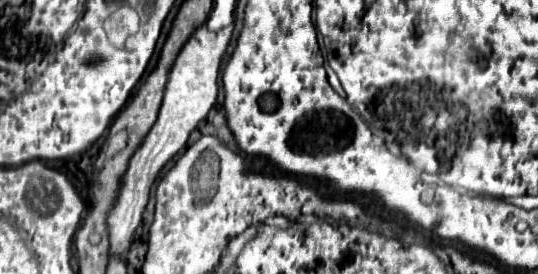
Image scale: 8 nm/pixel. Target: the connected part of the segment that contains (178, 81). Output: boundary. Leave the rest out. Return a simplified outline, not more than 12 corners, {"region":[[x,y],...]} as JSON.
{"region":[[205,22],[172,66],[158,118],[108,212],[124,258],[156,174],[214,106],[233,24]]}

